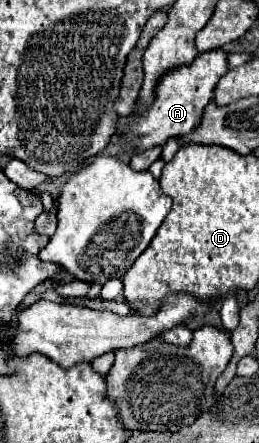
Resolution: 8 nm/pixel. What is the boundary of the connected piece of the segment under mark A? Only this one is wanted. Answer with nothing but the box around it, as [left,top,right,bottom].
[123,49,229,149]

